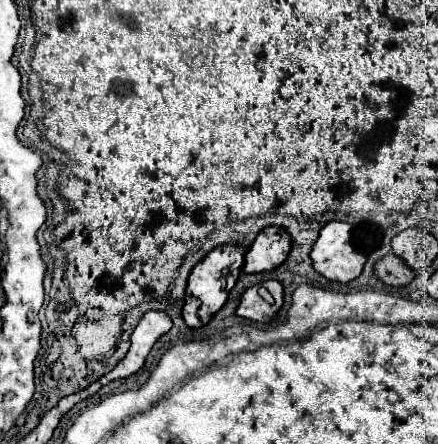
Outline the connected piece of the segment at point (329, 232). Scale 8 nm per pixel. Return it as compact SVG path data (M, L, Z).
M326 223L310 253L314 269L330 281L352 281L362 273L362 267L366 263L366 257L352 247L350 229L350 223Z

